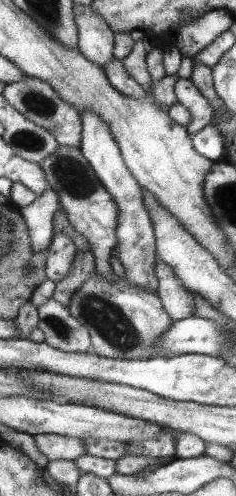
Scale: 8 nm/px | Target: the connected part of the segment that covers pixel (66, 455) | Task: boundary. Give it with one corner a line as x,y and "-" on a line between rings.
36,434
33,435
36,448
47,458
48,461
54,459
76,460
79,456
87,454
86,447
82,439
70,438
56,434

